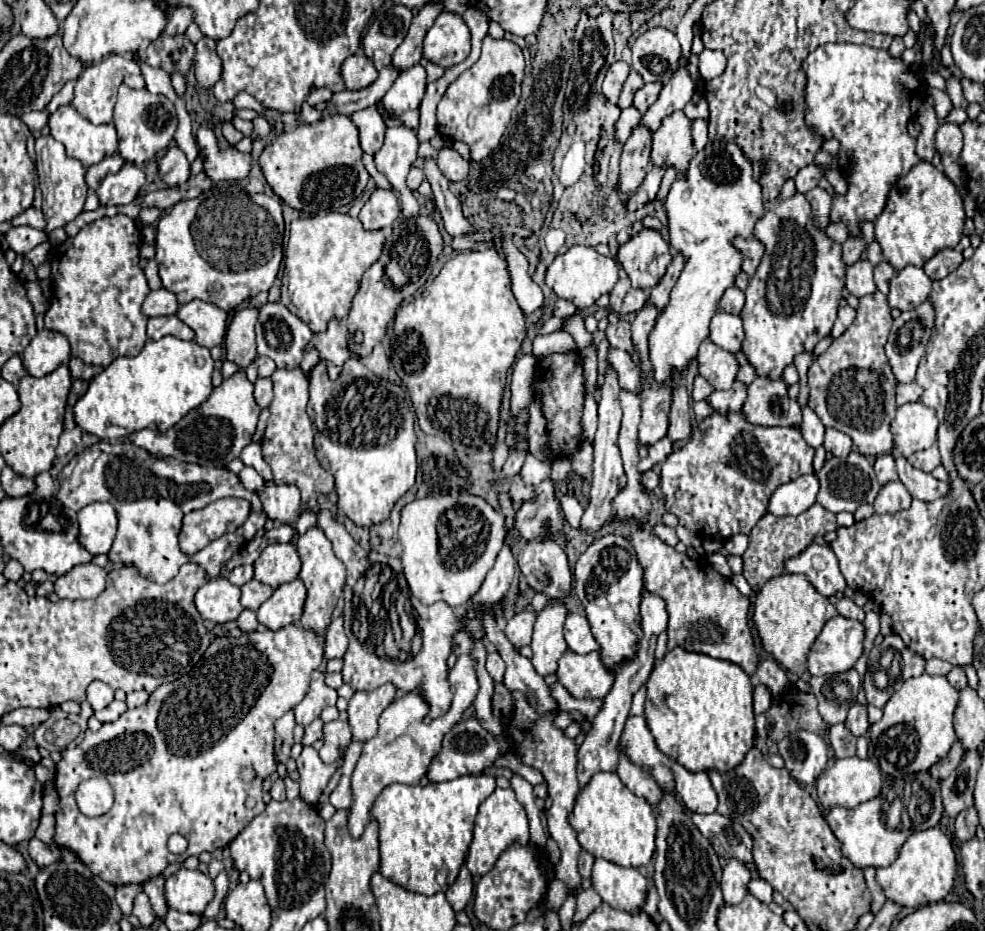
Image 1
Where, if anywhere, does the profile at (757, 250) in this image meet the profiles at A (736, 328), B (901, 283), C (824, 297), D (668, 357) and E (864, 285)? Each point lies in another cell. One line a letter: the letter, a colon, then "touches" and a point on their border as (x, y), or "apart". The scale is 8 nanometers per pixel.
A: apart
B: apart
C: touches (762, 255)
D: touches (739, 250)
E: apart

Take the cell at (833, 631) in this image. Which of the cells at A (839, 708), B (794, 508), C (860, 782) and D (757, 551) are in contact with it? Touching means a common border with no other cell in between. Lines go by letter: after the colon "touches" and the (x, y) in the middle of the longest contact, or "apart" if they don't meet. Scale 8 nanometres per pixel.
A: touches (833, 674)
B: apart
C: apart
D: apart

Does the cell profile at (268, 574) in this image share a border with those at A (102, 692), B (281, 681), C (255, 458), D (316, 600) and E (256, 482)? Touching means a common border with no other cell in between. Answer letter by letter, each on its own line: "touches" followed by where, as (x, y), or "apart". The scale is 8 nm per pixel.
A: apart
B: apart
C: apart
D: touches (299, 559)
E: apart

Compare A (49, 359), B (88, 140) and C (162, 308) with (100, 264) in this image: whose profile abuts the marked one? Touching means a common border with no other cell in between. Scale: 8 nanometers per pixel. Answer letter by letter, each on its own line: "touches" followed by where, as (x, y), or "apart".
A: touches (64, 336)
B: apart
C: touches (142, 303)

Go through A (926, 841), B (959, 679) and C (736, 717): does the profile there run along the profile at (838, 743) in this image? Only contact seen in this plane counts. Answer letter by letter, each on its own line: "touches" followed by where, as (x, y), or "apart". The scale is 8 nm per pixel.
A: apart
B: apart
C: apart

